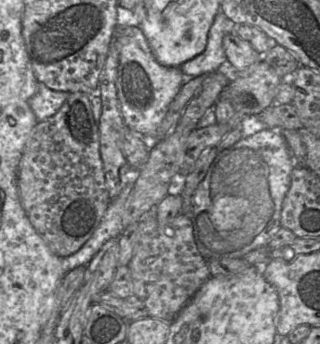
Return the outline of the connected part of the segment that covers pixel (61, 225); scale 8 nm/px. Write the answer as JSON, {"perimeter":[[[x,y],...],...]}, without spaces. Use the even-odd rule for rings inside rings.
{"perimeter":[[[83,92],[69,93],[56,114],[36,124],[24,147],[17,172],[20,200],[34,230],[60,258],[84,245],[108,208],[110,198],[99,148],[90,95]]]}

